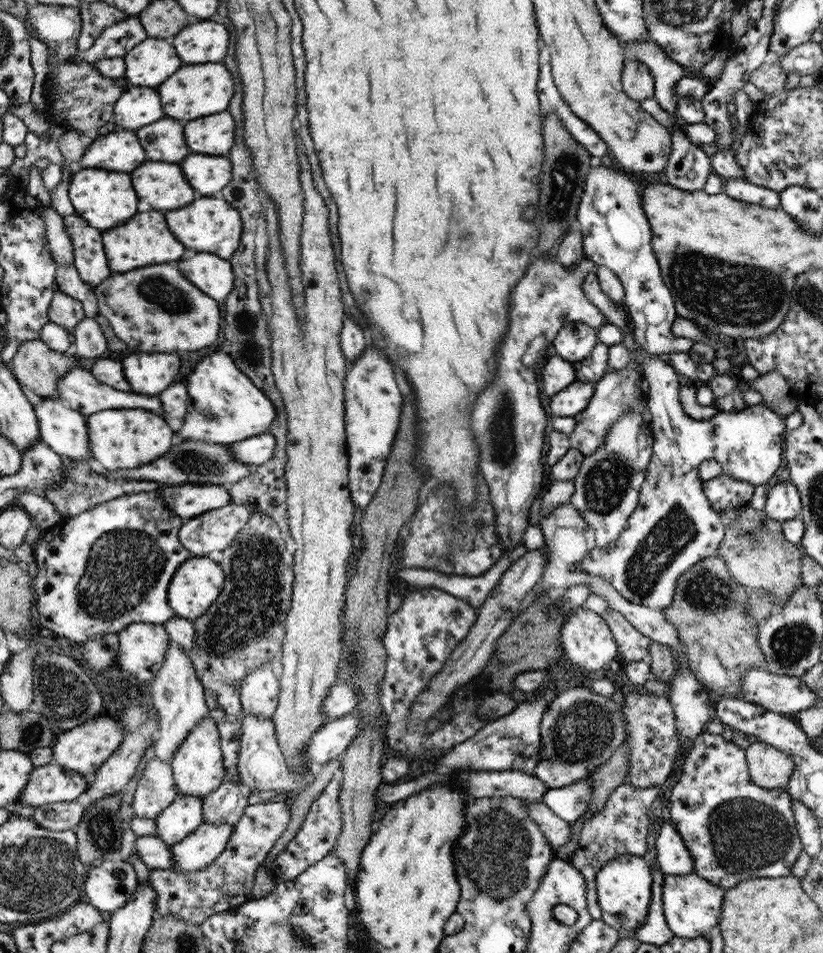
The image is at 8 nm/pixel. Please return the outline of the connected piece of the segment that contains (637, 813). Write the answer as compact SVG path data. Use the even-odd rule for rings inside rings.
M626 781L614 790L603 809L584 823L576 852L570 857L570 862L576 865L585 876L588 888L588 909L593 920L600 920L602 915L597 897L597 872L609 860L616 859L620 855L644 857L647 854L647 837L653 818L651 811L657 805L659 790L658 786L634 788Z

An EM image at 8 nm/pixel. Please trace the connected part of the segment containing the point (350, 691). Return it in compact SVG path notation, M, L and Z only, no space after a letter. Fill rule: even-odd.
M339 681L328 692L321 712L327 716L328 721L333 721L345 714L352 713L358 704L361 694L351 684Z

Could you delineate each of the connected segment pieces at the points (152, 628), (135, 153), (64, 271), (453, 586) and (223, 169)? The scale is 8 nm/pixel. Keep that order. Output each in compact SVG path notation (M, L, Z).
M132 623L117 635L119 636L119 649L115 656L115 662L117 662L119 670L139 682L150 683L159 674L169 650L171 640L165 625Z
M117 129L92 141L76 168L100 167L114 172L132 172L146 160L134 132Z
M75 264L72 266L58 265L58 272L55 272L55 281L58 281L60 291L81 301L84 305L86 317L95 317L98 314L93 287L81 278Z
M518 545L514 550L498 559L492 568L479 577L449 575L428 569L402 569L398 572L398 576L410 584L442 589L454 597L468 601L472 609L478 612L486 601L486 597L490 595L492 588L498 584L502 574L527 550L524 545Z
M192 154L182 162L182 172L186 172L186 180L190 180L190 186L200 192L197 196L217 196L220 191L233 178L232 162L224 156L204 156L204 154Z

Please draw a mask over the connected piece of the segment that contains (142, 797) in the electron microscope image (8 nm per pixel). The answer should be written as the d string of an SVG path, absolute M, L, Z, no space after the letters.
M153 757L137 782L132 799L133 816L156 819L178 794L171 762Z

